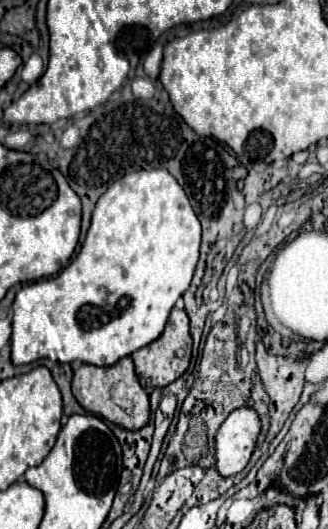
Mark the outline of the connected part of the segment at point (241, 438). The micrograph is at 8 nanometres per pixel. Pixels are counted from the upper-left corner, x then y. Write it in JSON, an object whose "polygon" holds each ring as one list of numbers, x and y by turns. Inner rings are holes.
{"polygon":[[240,407,226,417,216,433,216,469,220,475,236,475,248,465,260,427,260,417,252,407]]}

